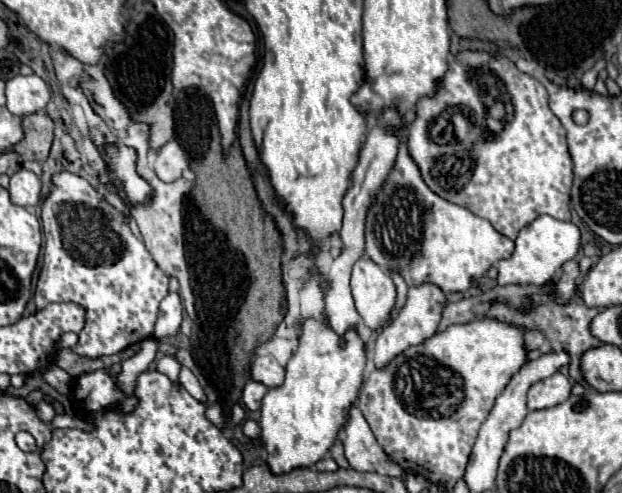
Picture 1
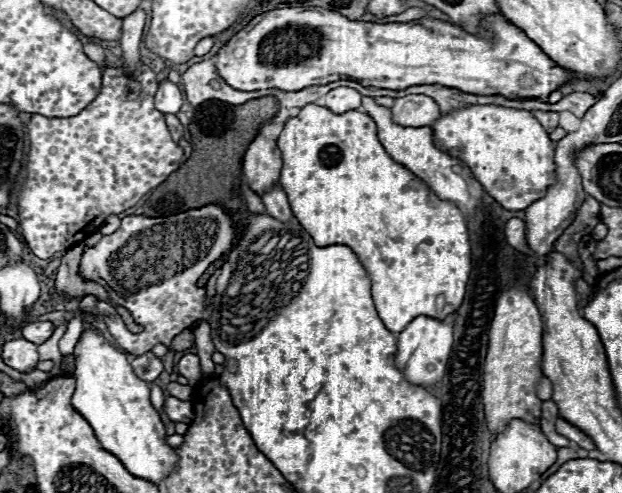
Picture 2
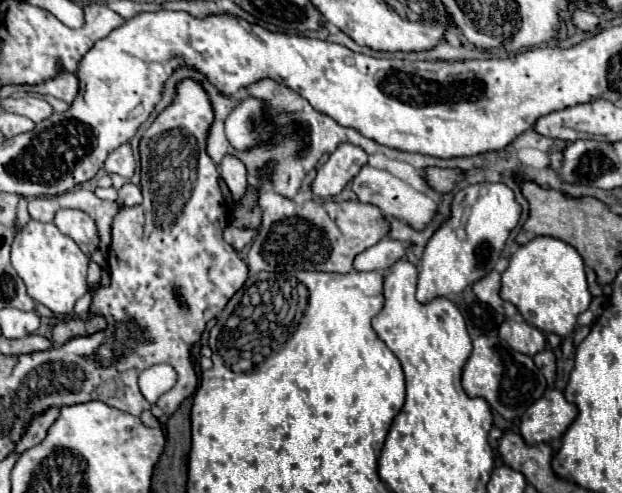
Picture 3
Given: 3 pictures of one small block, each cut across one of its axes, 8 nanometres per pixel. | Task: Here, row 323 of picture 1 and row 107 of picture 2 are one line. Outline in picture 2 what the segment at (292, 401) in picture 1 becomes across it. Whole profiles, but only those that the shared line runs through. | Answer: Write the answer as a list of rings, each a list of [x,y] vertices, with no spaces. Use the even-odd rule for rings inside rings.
[[[308,104],[302,108],[302,112],[296,118],[290,118],[282,130],[282,134],[278,136],[278,148],[282,152],[282,174],[280,174],[280,186],[282,190],[288,194],[290,206],[294,216],[298,218],[298,222],[302,224],[302,228],[314,238],[314,242],[318,246],[350,246],[356,256],[360,258],[360,262],[364,264],[364,268],[368,270],[370,278],[372,278],[372,298],[378,310],[378,316],[382,318],[382,322],[386,324],[386,328],[390,332],[402,332],[406,328],[406,324],[424,314],[424,316],[432,316],[438,320],[444,320],[448,314],[452,314],[454,310],[458,310],[458,306],[462,304],[464,298],[464,290],[466,290],[466,282],[468,282],[468,274],[470,274],[470,242],[468,242],[468,230],[466,230],[466,220],[464,214],[448,200],[440,200],[418,176],[414,176],[408,168],[404,168],[402,164],[396,164],[384,150],[384,146],[380,144],[378,136],[376,136],[376,124],[374,120],[358,110],[350,110],[346,114],[334,114],[332,110],[324,108],[324,106],[316,106],[316,104]]]

